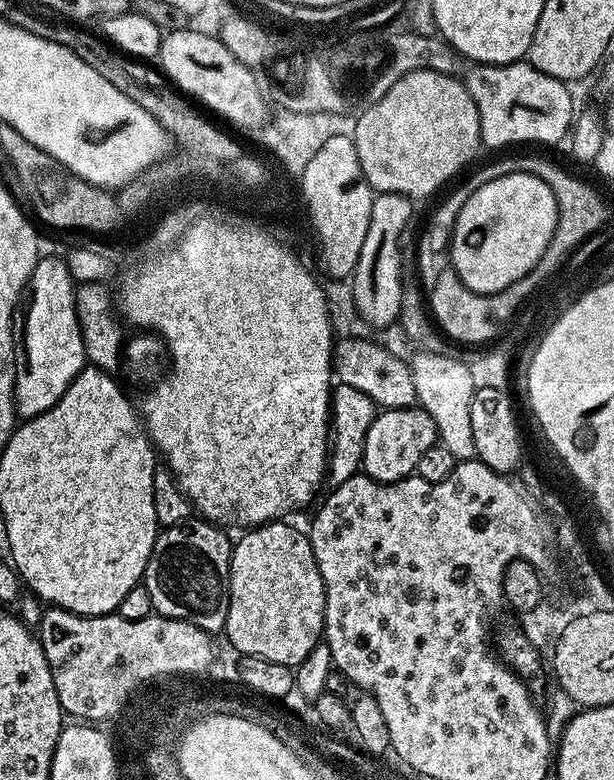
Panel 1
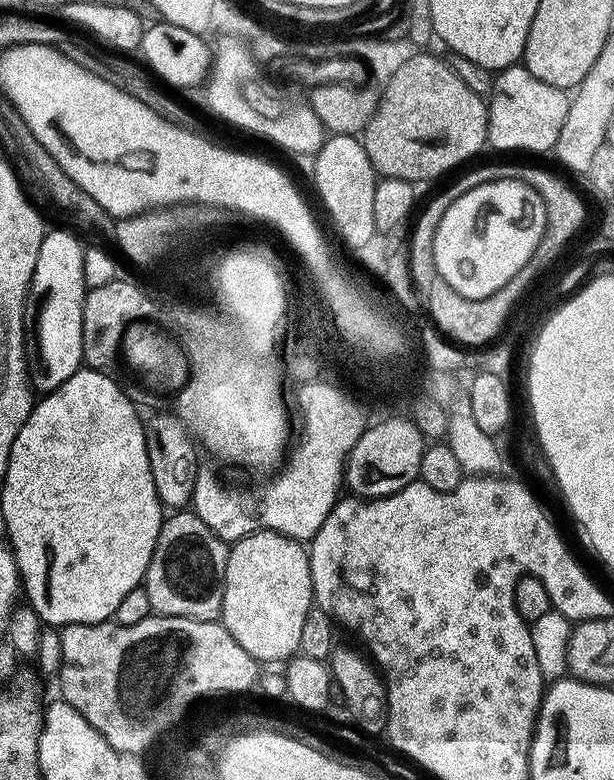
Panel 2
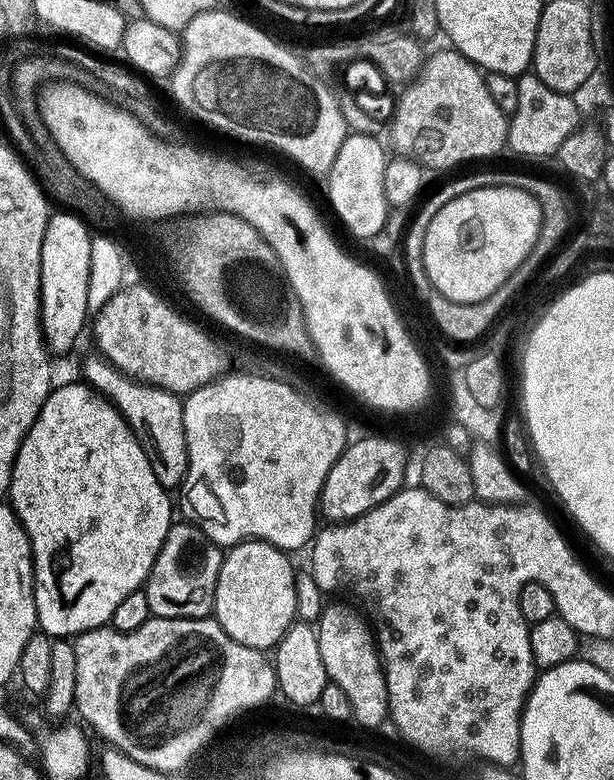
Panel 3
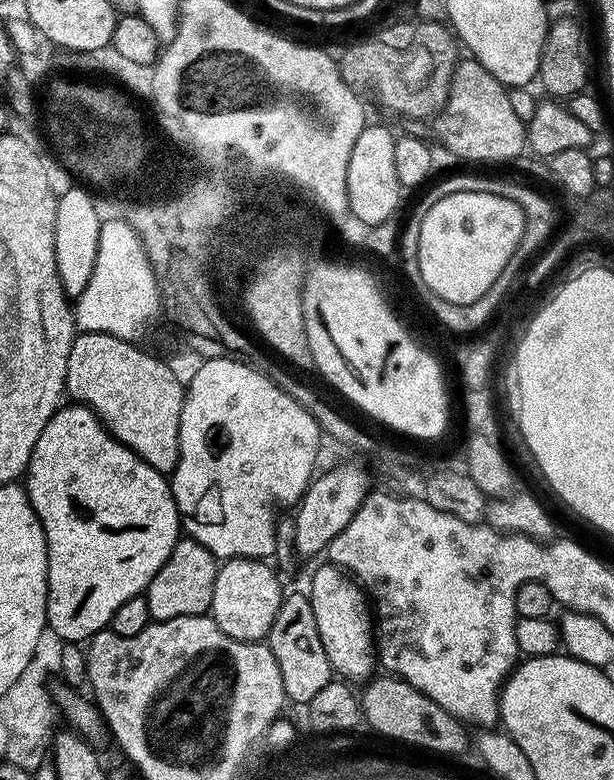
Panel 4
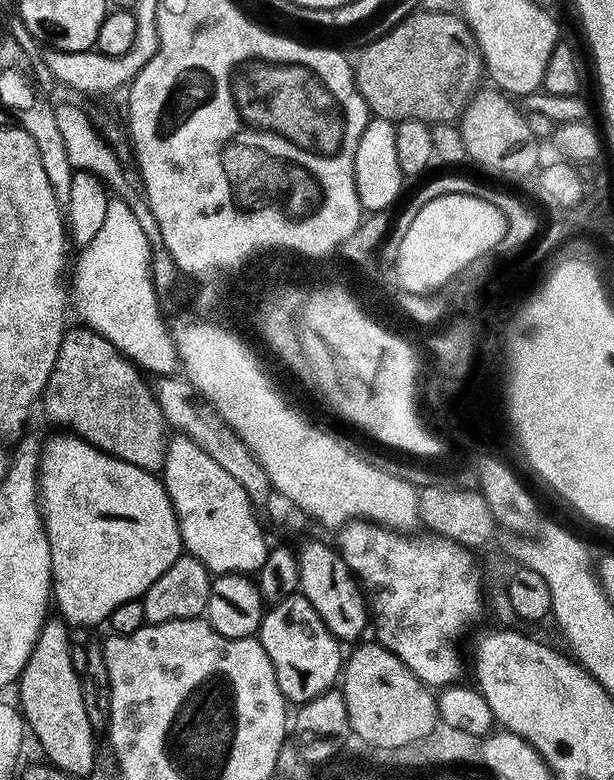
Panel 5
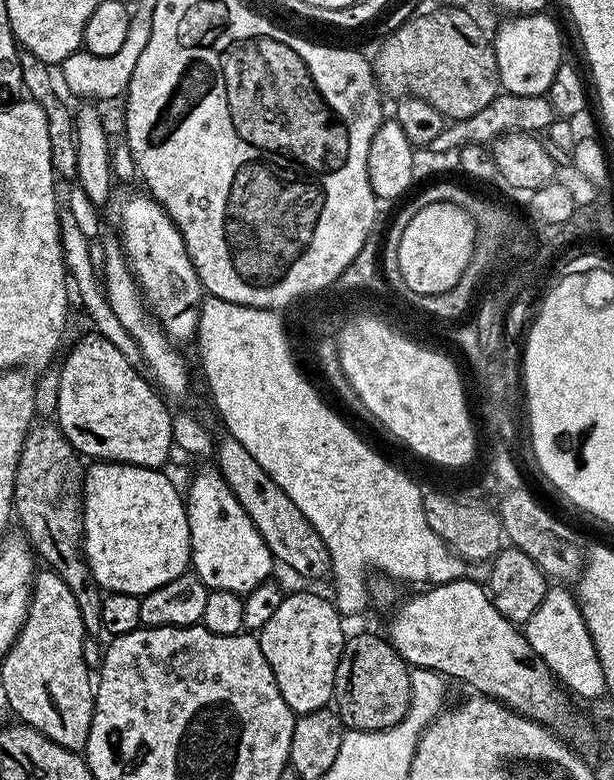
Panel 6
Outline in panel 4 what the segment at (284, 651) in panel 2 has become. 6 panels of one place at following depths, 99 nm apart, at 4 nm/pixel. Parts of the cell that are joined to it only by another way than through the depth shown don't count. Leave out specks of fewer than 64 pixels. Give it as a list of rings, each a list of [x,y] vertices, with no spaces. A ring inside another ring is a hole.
[[[225,559],[216,569],[210,615],[216,625],[230,638],[245,642],[260,642],[272,629],[280,609],[281,577],[271,563],[263,559]]]

